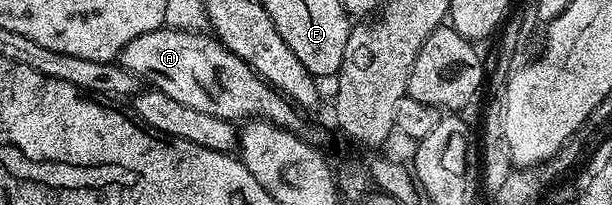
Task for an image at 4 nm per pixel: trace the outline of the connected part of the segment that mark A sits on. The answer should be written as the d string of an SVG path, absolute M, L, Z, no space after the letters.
M164 26L127 44L119 55L119 62L134 77L147 80L154 89L201 113L230 122L261 119L282 130L301 134L309 145L318 148L329 140L321 126L304 130L305 122L296 105L262 81L241 57L235 56L212 35Z

